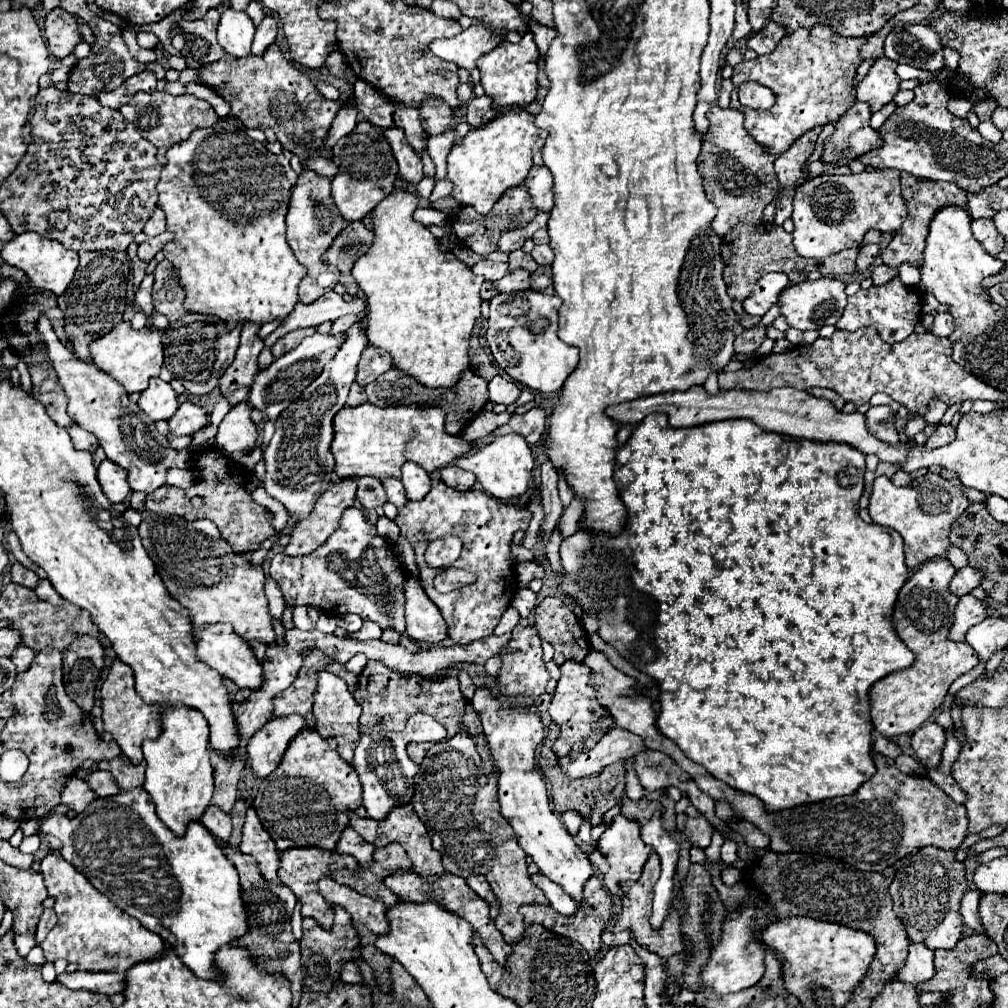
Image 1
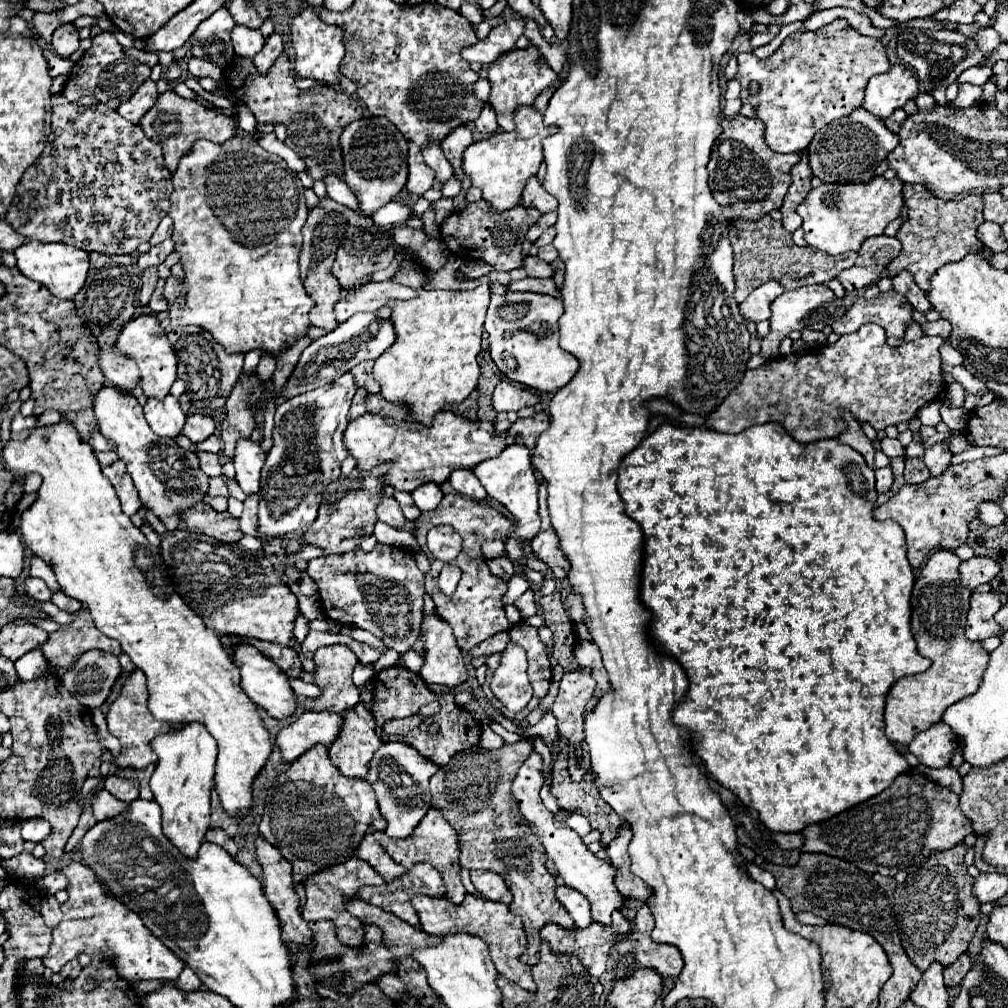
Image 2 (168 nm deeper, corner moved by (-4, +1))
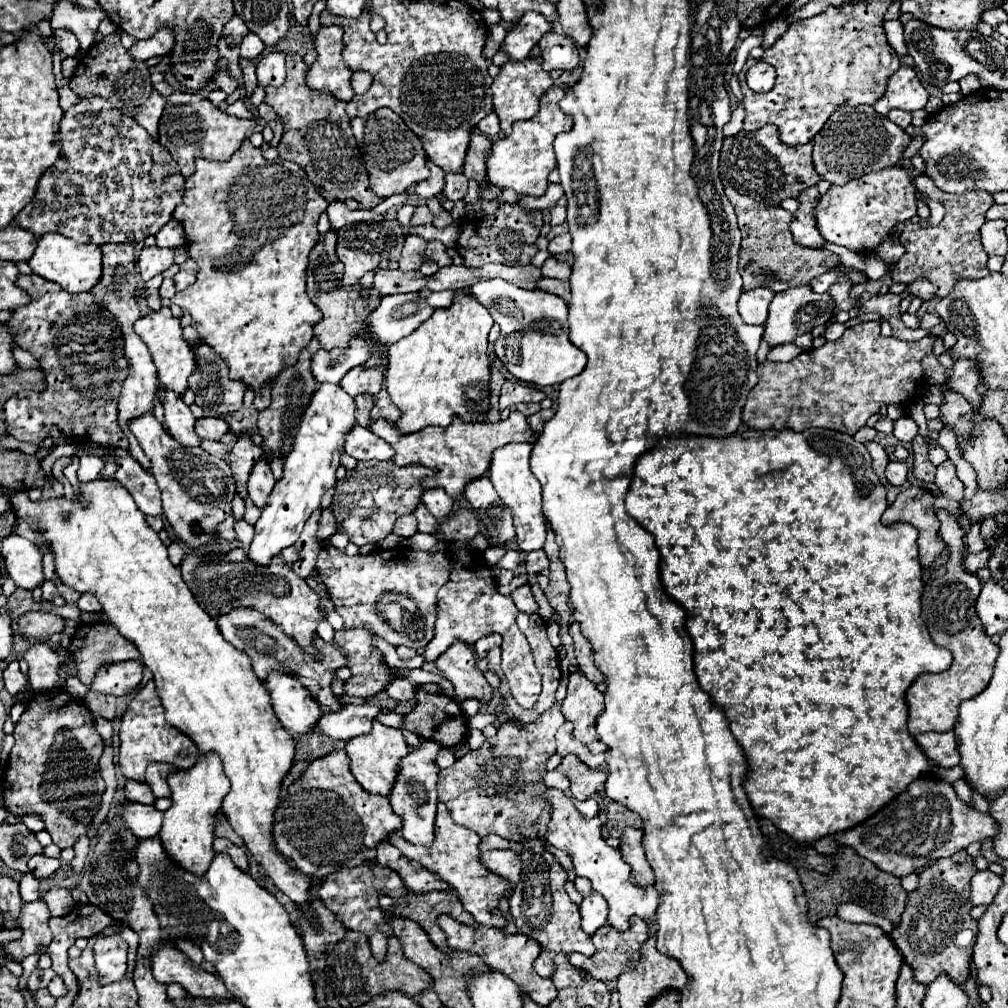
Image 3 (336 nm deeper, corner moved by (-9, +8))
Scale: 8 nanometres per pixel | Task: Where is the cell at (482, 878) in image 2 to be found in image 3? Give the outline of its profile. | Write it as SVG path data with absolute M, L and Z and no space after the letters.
M494 849L494 851L486 851L480 855L480 863L500 875L504 881L508 881L510 887L514 887L520 881L520 871L522 871L522 863L520 857L510 851L510 849Z

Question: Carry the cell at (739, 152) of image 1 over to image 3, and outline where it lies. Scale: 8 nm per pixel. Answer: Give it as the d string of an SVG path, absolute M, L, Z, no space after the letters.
M764 125L756 131L740 131L734 137L724 139L722 153L720 153L720 179L722 179L724 187L734 187L736 191L740 191L760 203L780 205L784 199L796 197L796 193L800 193L800 189L804 189L808 185L816 185L820 181L820 175L816 173L814 163L812 163L812 143L806 143L800 147L788 147L778 139L776 125Z

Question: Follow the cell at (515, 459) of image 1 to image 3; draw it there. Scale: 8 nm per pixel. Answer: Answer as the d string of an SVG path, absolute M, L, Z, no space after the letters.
M510 443L494 451L488 479L492 481L496 493L504 501L504 505L510 507L514 515L514 529L516 529L516 543L518 549L524 553L542 549L546 539L546 519L542 513L542 493L540 493L540 481L530 471L530 451L532 443Z

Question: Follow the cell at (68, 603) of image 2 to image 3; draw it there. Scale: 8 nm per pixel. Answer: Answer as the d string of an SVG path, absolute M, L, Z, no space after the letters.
M82 593L80 599L76 601L76 605L78 605L82 611L100 611L100 603L96 601L94 595L88 595L88 593Z

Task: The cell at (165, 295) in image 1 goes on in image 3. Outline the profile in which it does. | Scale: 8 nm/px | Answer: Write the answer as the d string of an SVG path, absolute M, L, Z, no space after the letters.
M188 257L188 259L180 265L180 271L174 275L176 289L182 291L182 289L190 287L190 285L196 281L196 273L198 273L198 265Z

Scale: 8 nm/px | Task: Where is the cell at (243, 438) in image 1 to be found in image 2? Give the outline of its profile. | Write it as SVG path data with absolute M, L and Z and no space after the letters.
M241 438L237 442L237 450L235 450L235 458L233 458L233 464L237 470L235 478L247 496L259 492L263 462L265 462L265 452L261 450L259 444L255 444L253 440L247 440L247 438Z

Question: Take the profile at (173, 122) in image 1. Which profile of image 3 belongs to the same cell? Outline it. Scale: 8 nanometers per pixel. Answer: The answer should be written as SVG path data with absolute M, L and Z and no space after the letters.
M174 91L168 95L160 125L158 125L158 141L172 153L184 177L194 173L194 159L214 159L226 161L232 153L242 145L242 141L252 133L256 127L254 119L240 119L228 115L214 107L204 91Z

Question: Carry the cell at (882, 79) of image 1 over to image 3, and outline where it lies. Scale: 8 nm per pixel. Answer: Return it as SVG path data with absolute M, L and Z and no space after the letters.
M904 65L888 79L886 93L876 101L874 109L880 115L888 115L888 111L892 109L916 111L926 107L926 103L928 103L928 91L920 83L916 71Z

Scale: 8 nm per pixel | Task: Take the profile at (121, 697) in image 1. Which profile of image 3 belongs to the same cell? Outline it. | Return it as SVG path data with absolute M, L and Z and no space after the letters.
M148 681L136 697L130 701L126 713L122 715L122 727L120 727L120 769L124 777L144 781L144 769L150 761L162 761L162 763L178 763L178 757L182 757L182 765L192 765L196 759L198 747L196 743L184 735L180 729L170 727L164 719L164 707L156 695L154 681Z

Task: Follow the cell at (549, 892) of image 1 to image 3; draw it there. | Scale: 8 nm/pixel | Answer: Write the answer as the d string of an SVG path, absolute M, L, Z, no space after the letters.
M592 893L584 897L584 901L580 903L580 915L582 915L582 929L588 935L592 935L598 927L606 925L606 917L608 917L606 899L600 893Z

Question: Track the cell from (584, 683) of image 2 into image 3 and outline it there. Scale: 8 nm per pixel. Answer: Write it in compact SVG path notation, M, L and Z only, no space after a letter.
M582 671L570 673L566 699L562 701L562 715L574 725L574 739L586 743L595 755L608 750L604 743L600 743L600 737L594 729L594 719L602 709L604 695L598 691L596 683L588 681Z

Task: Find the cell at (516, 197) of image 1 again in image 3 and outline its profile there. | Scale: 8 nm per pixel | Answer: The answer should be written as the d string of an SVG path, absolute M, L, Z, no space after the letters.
M502 203L494 215L486 215L482 219L462 219L462 231L456 243L460 257L464 257L466 267L482 267L484 263L504 263L510 267L528 265L536 255L536 239L540 235L540 227L544 225L540 211L526 211L518 203Z

